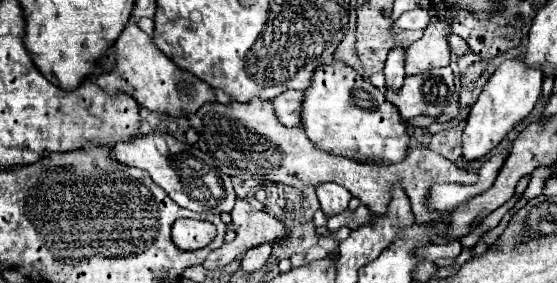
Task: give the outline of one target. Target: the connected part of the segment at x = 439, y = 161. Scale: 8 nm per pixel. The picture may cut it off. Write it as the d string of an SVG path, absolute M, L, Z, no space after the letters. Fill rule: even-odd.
M260 98L240 104L204 104L196 114L188 116L190 126L198 132L198 146L204 154L208 154L218 168L230 178L240 180L258 180L258 182L282 182L286 186L304 188L316 186L324 182L336 182L350 190L372 214L384 216L388 212L388 204L392 198L392 186L398 184L406 192L412 204L412 212L416 216L416 224L440 222L442 214L428 208L428 194L432 184L454 182L454 184L474 184L478 176L470 170L458 168L450 160L428 148L414 148L408 152L406 160L398 164L364 164L358 160L348 160L340 156L332 156L328 152L320 152L306 136L302 126L286 128L278 122L272 102L264 102Z

